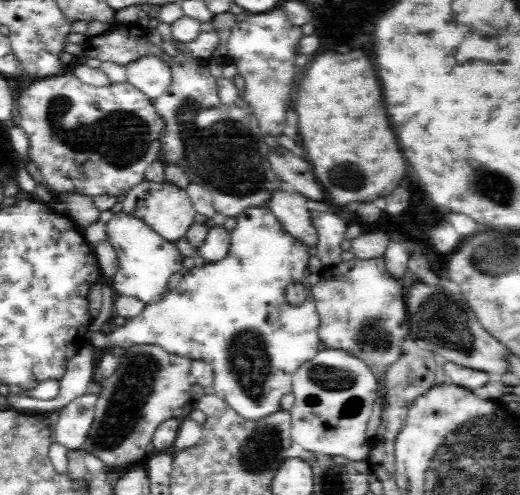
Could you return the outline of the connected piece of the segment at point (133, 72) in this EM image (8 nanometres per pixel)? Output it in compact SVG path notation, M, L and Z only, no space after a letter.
M143 56L125 66L125 70L127 84L139 88L153 102L161 102L161 96L171 88L173 82L171 66L167 66L161 56Z

